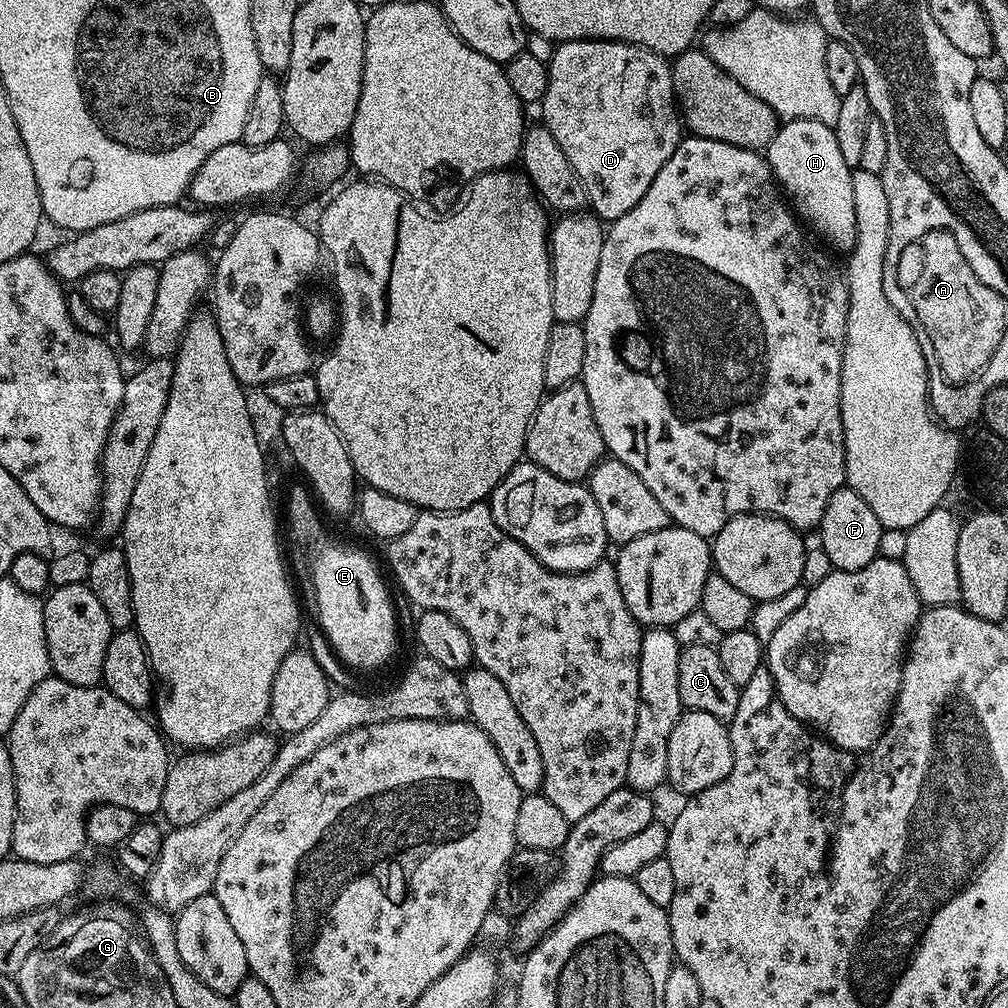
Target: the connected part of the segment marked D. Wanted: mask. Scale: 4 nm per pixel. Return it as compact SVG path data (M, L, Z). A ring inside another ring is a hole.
M566 40L553 47L552 57L546 63L548 65L548 89L544 99L538 105L538 111L544 115L543 127L548 128L550 134L554 134L554 142L562 146L562 154L566 154L566 162L574 166L574 174L578 174L588 195L587 207L604 222L622 218L626 210L634 210L634 206L642 202L642 194L650 190L650 182L658 178L658 170L666 166L670 154L674 154L674 150L680 145L682 139L682 120L678 115L678 101L672 89L672 69L669 61L649 48L639 48L636 44L621 44L618 40Z

